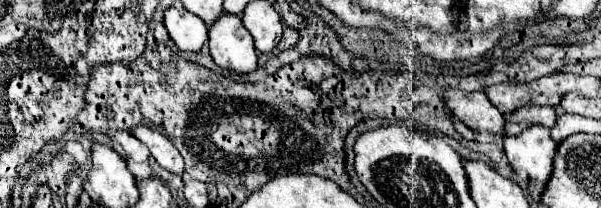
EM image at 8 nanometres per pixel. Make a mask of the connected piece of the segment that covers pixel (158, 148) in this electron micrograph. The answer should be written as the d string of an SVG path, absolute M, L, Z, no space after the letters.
M138 125L134 127L132 135L136 139L140 139L142 143L146 143L146 147L150 149L152 157L158 161L158 165L174 175L182 175L184 173L184 159L180 155L180 151L174 147L174 143L164 137L162 133L146 127L146 125Z

